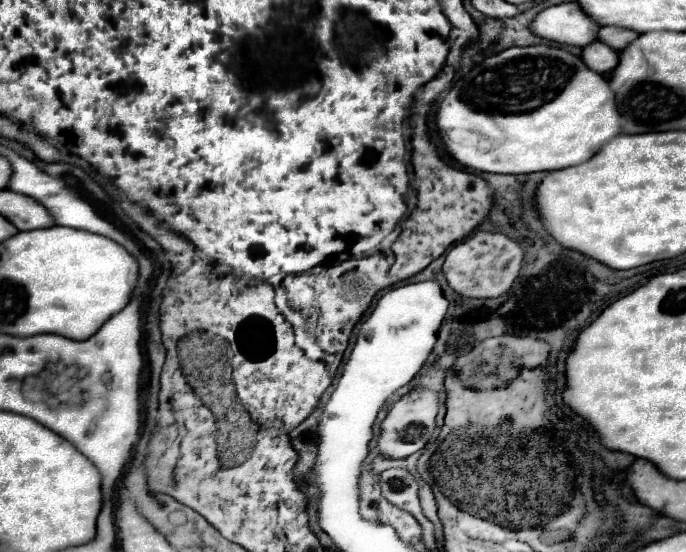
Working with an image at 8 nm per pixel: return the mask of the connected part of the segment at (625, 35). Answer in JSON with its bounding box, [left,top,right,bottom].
[598,28,636,50]

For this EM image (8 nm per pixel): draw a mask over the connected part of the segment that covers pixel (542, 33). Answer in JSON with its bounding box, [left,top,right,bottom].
[530,2,598,48]

